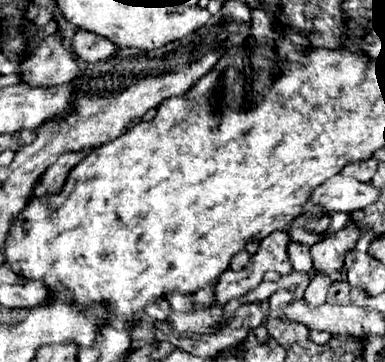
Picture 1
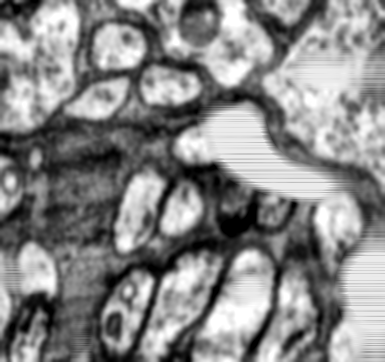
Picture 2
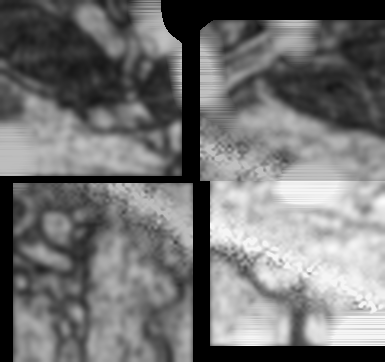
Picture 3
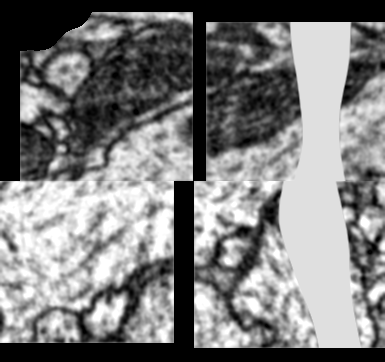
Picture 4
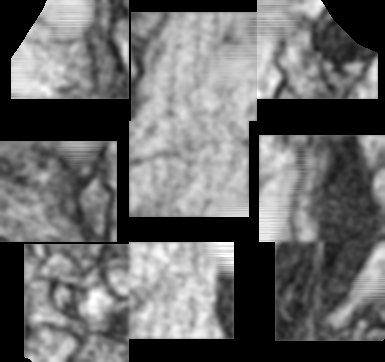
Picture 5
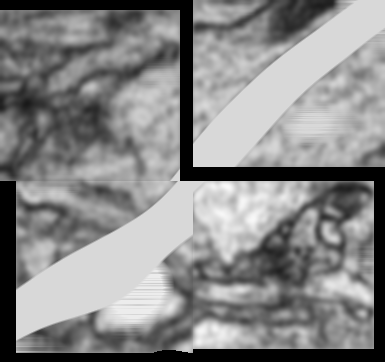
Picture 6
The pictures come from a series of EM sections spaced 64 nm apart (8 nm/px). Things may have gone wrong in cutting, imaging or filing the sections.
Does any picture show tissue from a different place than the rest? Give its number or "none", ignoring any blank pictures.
2

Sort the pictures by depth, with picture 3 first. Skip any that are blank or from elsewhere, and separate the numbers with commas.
3, 4, 5, 1, 6

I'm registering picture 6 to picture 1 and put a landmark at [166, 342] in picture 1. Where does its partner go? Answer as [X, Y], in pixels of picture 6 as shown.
[197, 308]

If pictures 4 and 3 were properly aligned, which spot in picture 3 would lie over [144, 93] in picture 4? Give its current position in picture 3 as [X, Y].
[33, 58]

